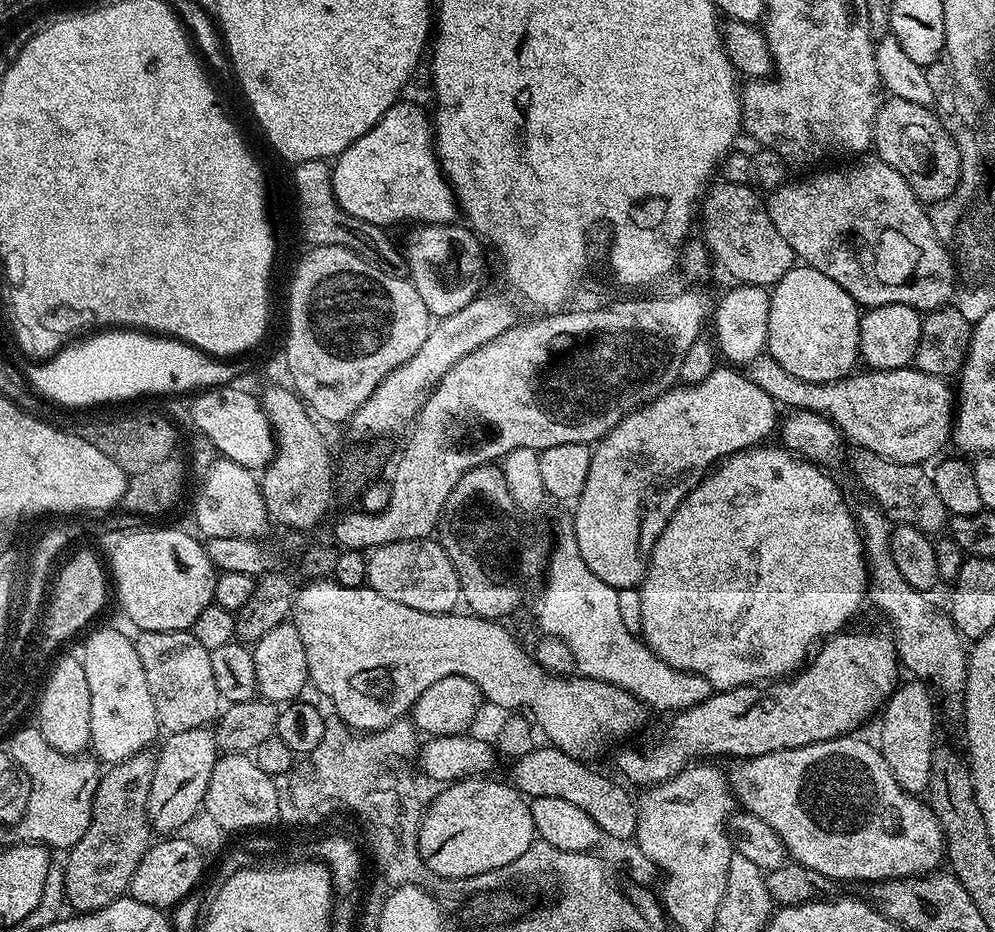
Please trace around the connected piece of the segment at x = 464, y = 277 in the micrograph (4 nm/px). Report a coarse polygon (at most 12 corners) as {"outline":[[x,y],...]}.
{"outline":[[424,226],[406,272],[433,317],[481,295],[471,227]]}

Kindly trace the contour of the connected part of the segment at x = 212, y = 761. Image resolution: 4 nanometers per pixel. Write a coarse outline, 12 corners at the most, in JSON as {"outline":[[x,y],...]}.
{"outline":[[205,726],[158,748],[148,799],[156,834],[204,806],[218,759]]}

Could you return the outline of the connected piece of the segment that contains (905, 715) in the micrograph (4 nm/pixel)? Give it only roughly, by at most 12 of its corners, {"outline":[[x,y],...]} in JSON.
{"outline":[[901,683],[878,747],[898,786],[928,790],[936,710],[929,685]]}

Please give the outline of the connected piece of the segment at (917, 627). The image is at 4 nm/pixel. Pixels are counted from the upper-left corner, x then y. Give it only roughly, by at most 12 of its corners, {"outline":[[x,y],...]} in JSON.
{"outline":[[858,512],[867,599],[892,623],[896,655],[959,713],[966,641],[890,554],[891,520]]}

